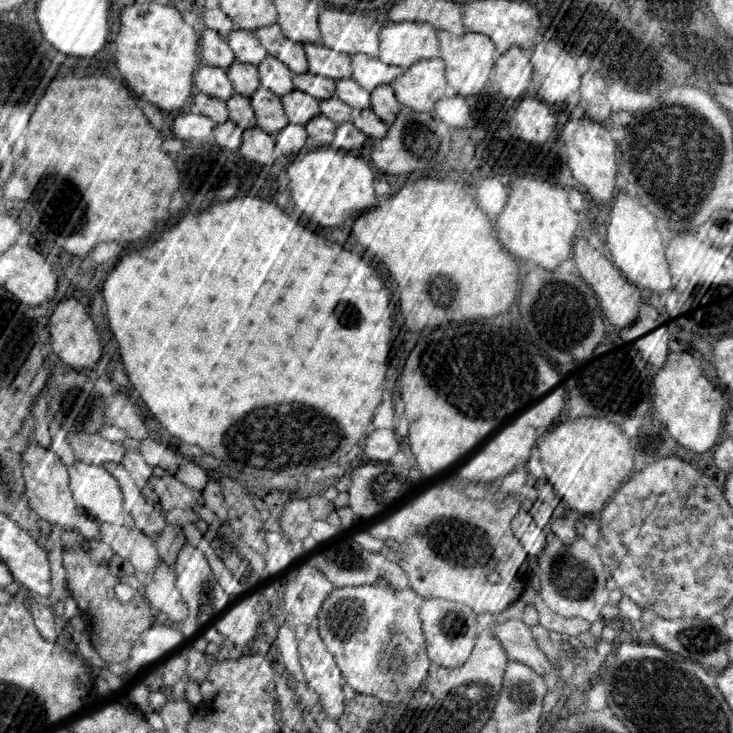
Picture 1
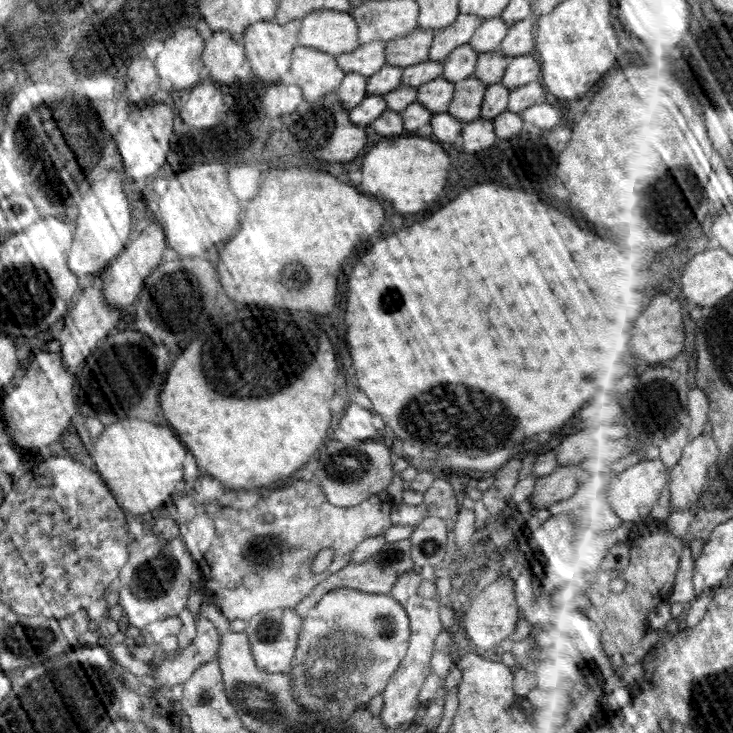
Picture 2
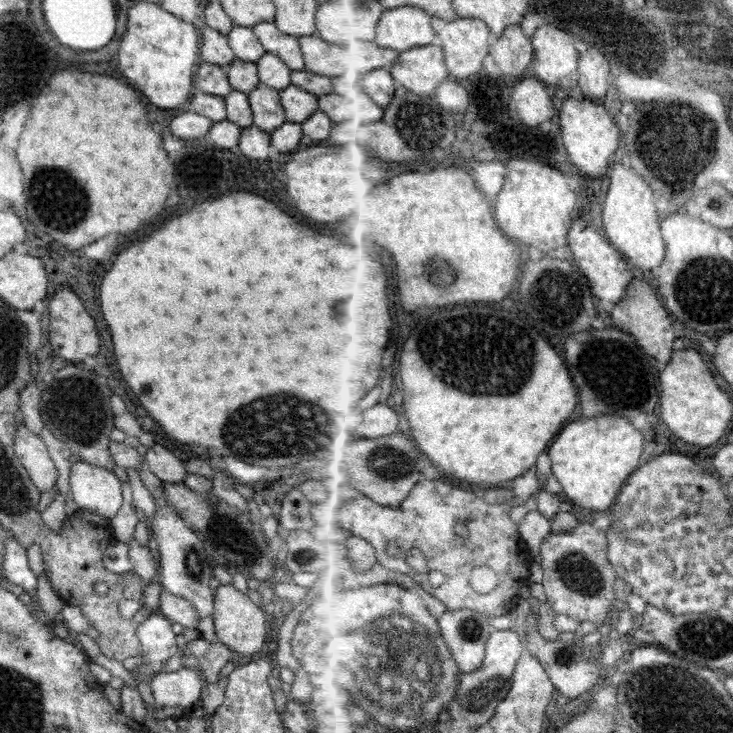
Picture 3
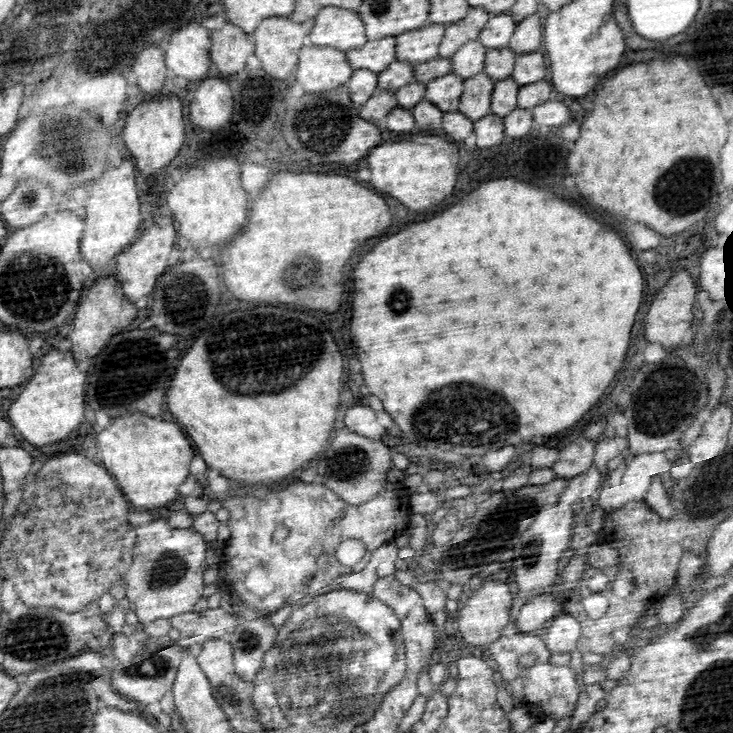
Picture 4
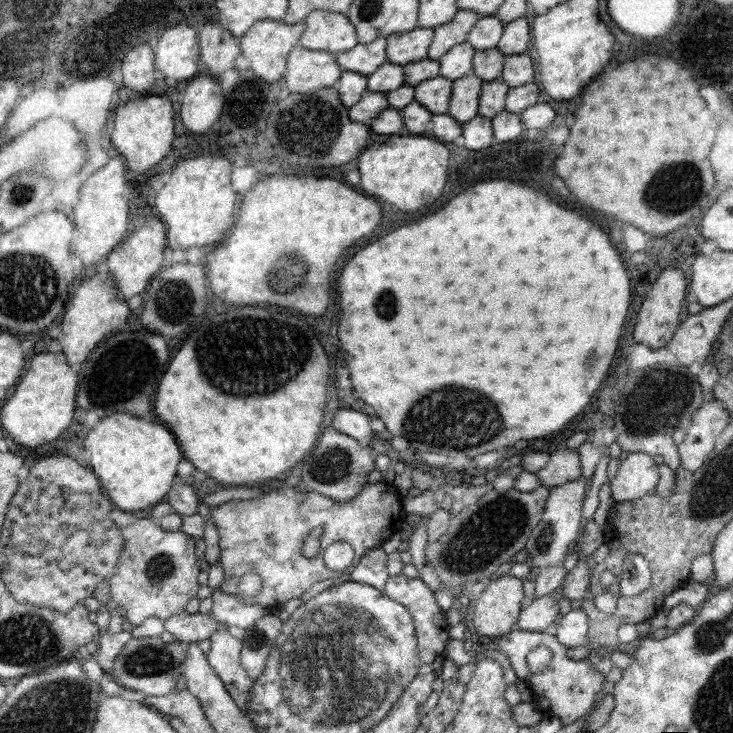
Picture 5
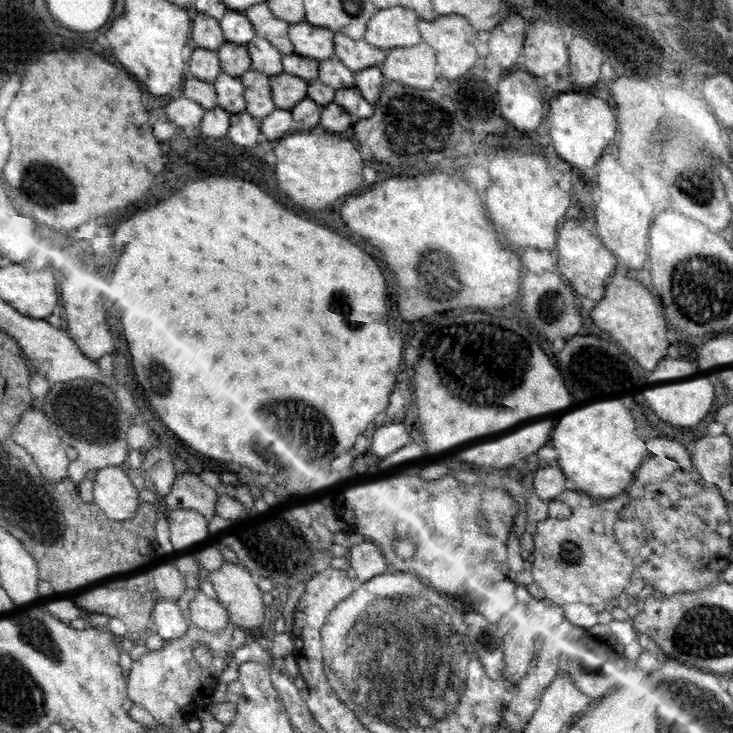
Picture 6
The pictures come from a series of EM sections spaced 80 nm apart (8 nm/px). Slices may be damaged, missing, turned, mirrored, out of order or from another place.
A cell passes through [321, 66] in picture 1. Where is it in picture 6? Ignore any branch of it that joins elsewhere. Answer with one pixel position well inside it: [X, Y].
[311, 42]

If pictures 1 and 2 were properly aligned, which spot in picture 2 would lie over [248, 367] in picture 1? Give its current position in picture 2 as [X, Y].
[491, 352]

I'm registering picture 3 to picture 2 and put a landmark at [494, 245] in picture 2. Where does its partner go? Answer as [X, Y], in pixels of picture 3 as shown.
[239, 256]

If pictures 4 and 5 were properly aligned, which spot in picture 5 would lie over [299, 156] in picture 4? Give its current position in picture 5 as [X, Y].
[288, 160]

